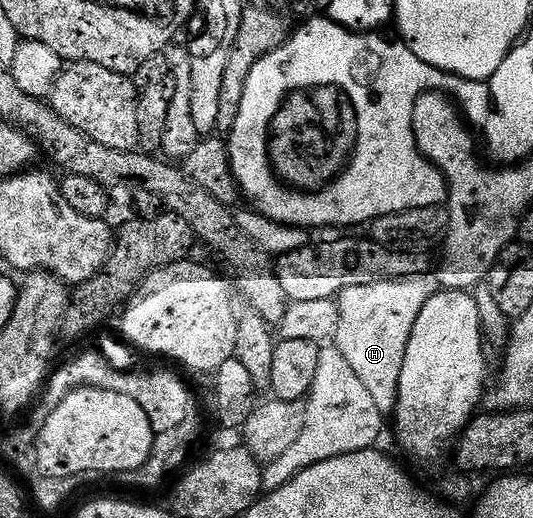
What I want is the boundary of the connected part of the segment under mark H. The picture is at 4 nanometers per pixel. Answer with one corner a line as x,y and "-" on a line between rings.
419,276
364,284
360,288
348,288
336,299
340,316
336,349
348,360
352,372
364,380
364,388
368,388
383,416
393,415
398,403
400,372
404,369
408,340
412,328
416,328
420,308
424,308
431,296
431,291
426,290
426,280

